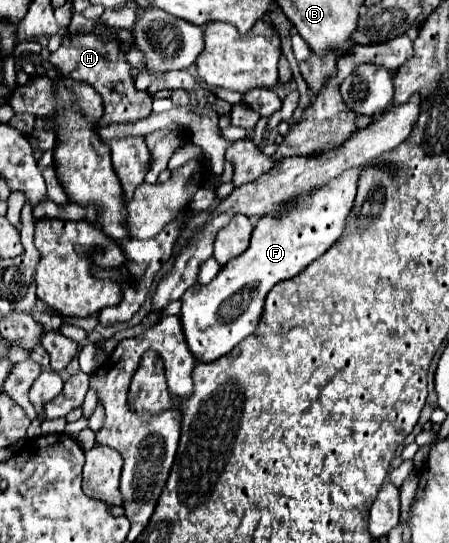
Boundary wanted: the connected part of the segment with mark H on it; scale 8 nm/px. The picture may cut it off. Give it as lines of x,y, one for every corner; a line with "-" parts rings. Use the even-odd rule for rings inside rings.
88,33
88,35
66,35
62,39
62,45
56,53
50,55
50,63
56,65
64,77
72,77
76,81
86,81
90,83
96,91
100,91
104,99
104,115
100,125
110,125
110,123
130,123
144,119
152,113
152,97
148,91
138,91
134,87
134,79
130,77
132,65
126,63
124,51
120,49
118,39
114,37
102,37
98,33

